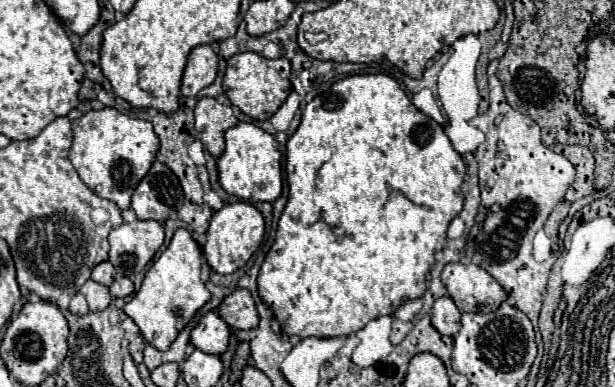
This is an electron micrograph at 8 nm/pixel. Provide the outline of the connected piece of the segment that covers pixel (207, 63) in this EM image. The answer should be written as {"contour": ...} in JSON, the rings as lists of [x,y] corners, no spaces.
{"contour":[[[198,45],[192,49],[184,75],[182,75],[182,95],[196,97],[200,89],[214,83],[218,73],[218,55],[210,45]]]}

